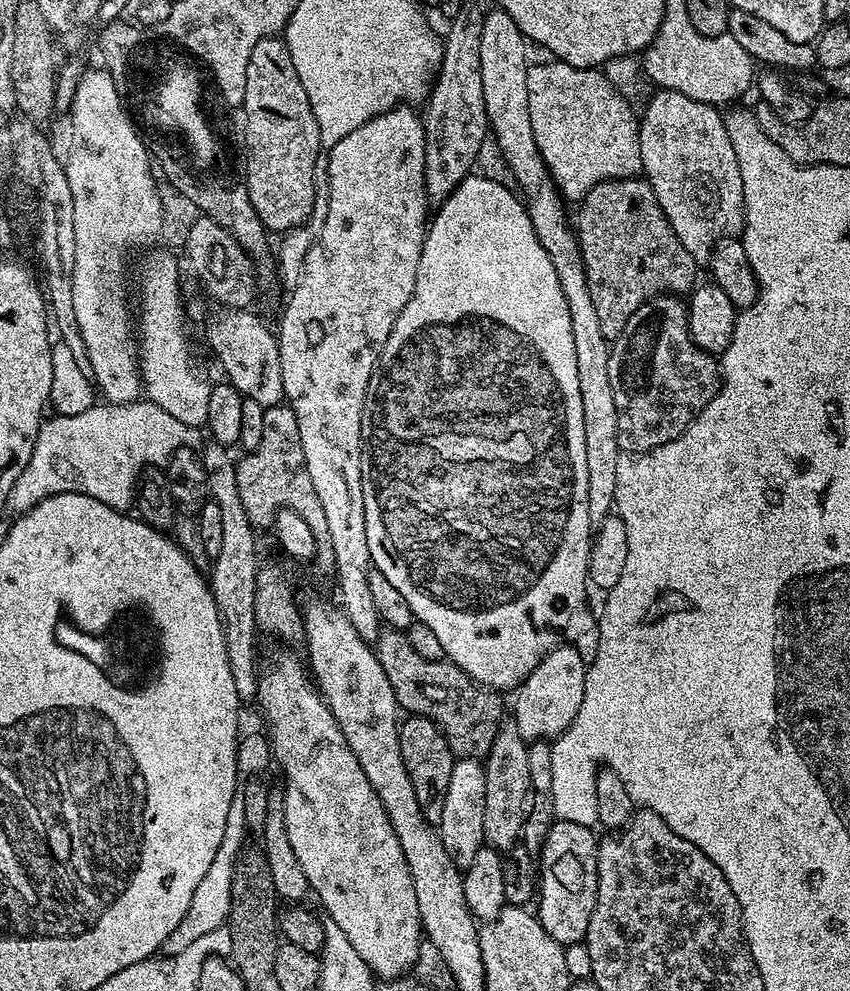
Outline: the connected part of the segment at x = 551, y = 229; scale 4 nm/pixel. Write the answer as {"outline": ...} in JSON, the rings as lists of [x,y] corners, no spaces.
{"outline":[[[499,10],[484,12],[482,22],[482,46],[478,46],[478,54],[482,58],[482,98],[488,115],[488,126],[491,139],[496,139],[512,176],[516,179],[515,187],[522,193],[526,201],[528,217],[534,226],[534,234],[538,234],[538,242],[542,242],[542,250],[550,254],[550,262],[554,262],[554,274],[558,274],[558,286],[562,286],[562,294],[566,294],[566,306],[570,306],[570,336],[574,338],[574,355],[578,357],[578,390],[582,390],[582,431],[586,437],[586,512],[590,514],[593,525],[599,526],[602,521],[613,515],[616,499],[614,486],[618,482],[618,468],[622,465],[622,453],[618,446],[618,410],[614,406],[614,389],[610,387],[610,342],[602,334],[602,326],[598,323],[598,314],[594,310],[594,301],[590,299],[590,286],[586,282],[584,259],[580,253],[580,242],[574,233],[573,225],[566,220],[566,200],[561,195],[552,174],[548,171],[546,162],[538,150],[538,142],[534,142],[534,126],[530,126],[530,106],[526,94],[526,74],[530,57],[524,47],[526,41],[514,18]]]}

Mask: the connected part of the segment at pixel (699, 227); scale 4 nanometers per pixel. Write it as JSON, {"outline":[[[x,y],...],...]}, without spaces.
{"outline":[[[669,88],[653,93],[644,108],[644,116],[642,112],[639,117],[640,167],[678,242],[686,246],[696,261],[704,262],[711,254],[713,244],[721,238],[739,237],[744,230],[744,191],[738,158],[734,158],[736,146],[730,142],[730,134],[726,134],[724,118],[717,105],[686,98],[686,94]]]}

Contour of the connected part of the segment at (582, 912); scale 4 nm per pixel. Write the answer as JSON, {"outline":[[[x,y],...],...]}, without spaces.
{"outline":[[[557,820],[538,853],[538,915],[540,925],[565,946],[579,944],[590,926],[590,914],[598,894],[598,836],[578,822]]]}

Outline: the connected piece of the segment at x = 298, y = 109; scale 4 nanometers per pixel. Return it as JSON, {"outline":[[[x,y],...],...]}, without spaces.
{"outline":[[[279,37],[262,38],[252,49],[246,68],[246,90],[244,92],[244,139],[246,146],[246,172],[244,183],[250,200],[267,231],[285,233],[299,229],[309,218],[316,204],[316,164],[322,151],[321,131],[310,107],[306,90],[290,58],[288,46]]]}

